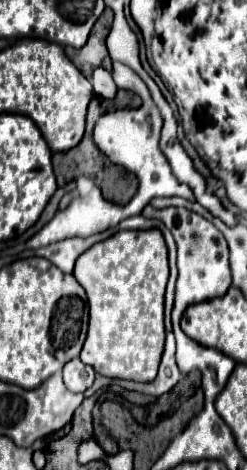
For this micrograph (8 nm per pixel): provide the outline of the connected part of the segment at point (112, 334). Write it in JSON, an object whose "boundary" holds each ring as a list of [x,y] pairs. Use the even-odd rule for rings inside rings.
{"boundary":[[[158,228],[116,232],[110,240],[94,244],[76,260],[74,276],[84,286],[90,306],[88,336],[80,352],[80,360],[102,376],[152,382],[156,378],[164,350],[164,290],[168,282],[168,248],[162,232]]]}

